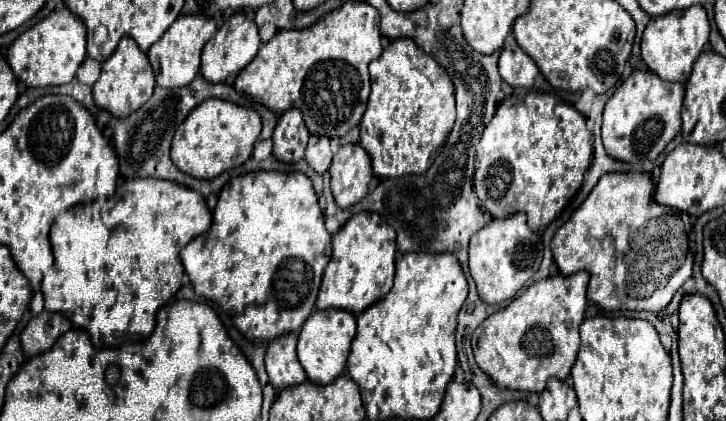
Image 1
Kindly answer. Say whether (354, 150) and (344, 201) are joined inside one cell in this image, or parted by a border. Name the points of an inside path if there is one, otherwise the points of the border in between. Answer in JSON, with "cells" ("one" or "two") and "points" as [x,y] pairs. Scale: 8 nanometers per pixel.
{"cells":"one","points":[[361,187]]}

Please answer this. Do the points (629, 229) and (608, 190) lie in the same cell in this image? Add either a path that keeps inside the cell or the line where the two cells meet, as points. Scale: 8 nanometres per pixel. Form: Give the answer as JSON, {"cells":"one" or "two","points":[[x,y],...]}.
{"cells":"one","points":[[629,218]]}

